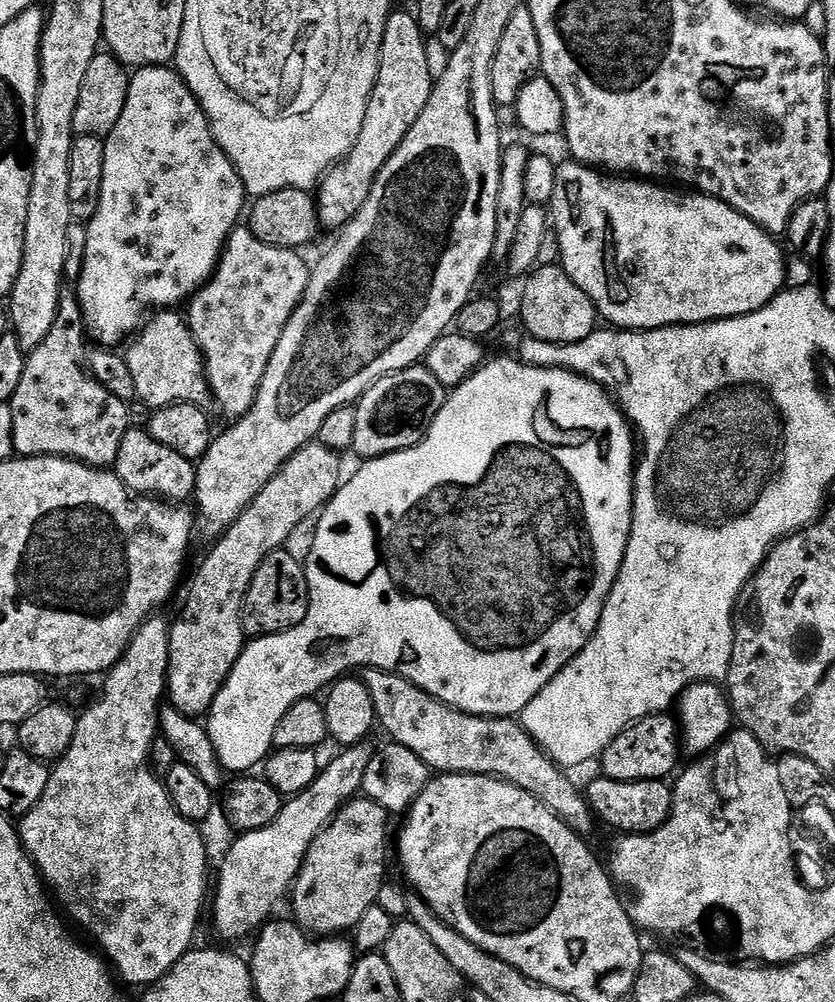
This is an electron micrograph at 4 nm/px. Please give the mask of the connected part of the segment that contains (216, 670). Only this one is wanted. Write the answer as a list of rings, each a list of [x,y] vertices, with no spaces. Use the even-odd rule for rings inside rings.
[[[319,442],[299,448],[280,467],[278,474],[270,478],[268,485],[250,502],[250,506],[244,508],[244,513],[233,524],[228,525],[221,535],[224,537],[209,550],[208,557],[201,562],[200,569],[197,570],[196,577],[192,580],[192,589],[188,592],[184,613],[181,614],[180,621],[177,624],[173,623],[170,628],[166,696],[171,707],[193,718],[203,717],[211,709],[214,698],[218,698],[238,658],[244,653],[246,637],[242,614],[244,613],[244,599],[250,590],[252,576],[269,554],[279,552],[287,545],[284,543],[295,534],[296,527],[303,520],[310,519],[311,521],[339,490],[342,475],[340,476],[340,460],[336,456],[339,455],[333,449]]]

